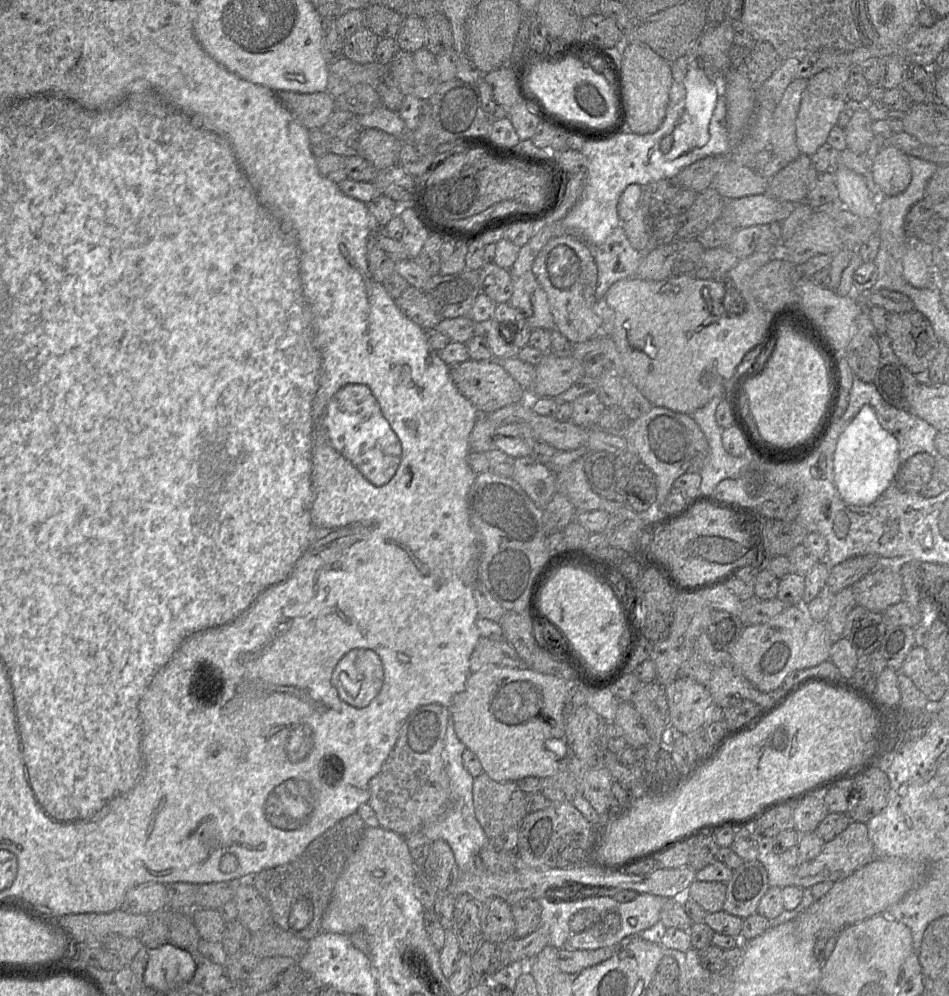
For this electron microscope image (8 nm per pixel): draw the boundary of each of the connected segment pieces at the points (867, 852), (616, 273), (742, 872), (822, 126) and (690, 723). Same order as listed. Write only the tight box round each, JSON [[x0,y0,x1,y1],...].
[[793,821,877,889],[591,224,642,301],[723,860,770,920],[796,67,851,157],[665,678,713,734]]

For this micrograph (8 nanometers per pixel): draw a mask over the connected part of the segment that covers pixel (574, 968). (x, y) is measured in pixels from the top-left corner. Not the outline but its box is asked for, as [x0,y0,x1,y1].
[559,936,633,974]

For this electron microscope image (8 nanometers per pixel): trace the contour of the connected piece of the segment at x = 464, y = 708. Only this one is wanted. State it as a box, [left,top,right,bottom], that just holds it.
[448,666,571,782]

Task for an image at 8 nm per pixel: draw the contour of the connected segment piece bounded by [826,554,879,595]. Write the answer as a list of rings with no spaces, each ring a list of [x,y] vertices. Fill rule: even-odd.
[[[874,554],[846,559],[830,569],[826,585],[834,595],[844,588],[852,587],[877,566],[878,560],[879,556]]]

